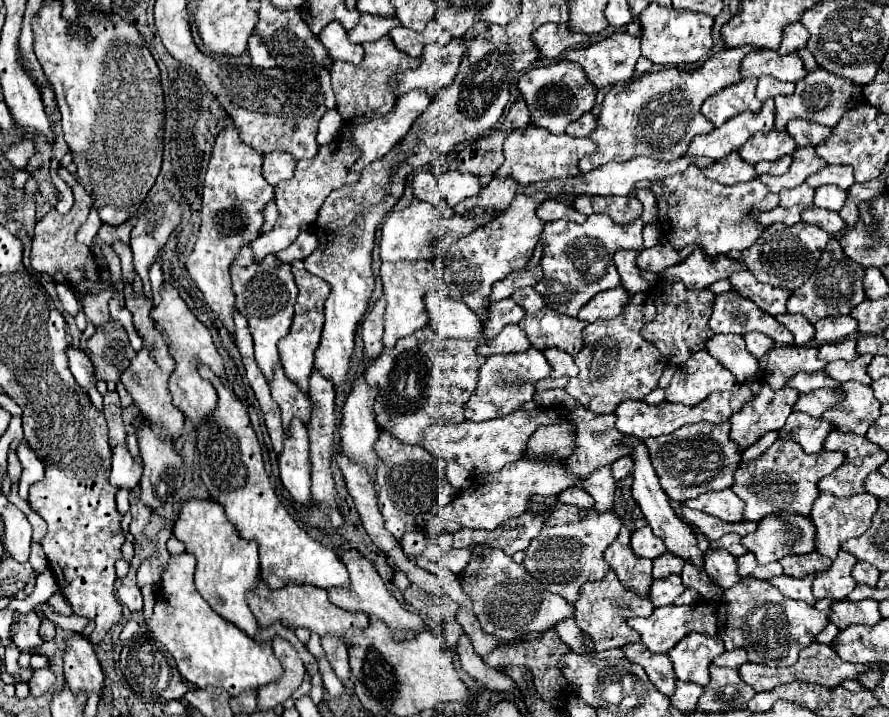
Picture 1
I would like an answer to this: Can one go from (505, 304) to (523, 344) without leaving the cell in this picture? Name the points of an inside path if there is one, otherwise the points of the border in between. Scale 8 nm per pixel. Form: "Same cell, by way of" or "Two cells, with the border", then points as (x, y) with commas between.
Two cells, with the border (486, 339), (493, 339), (505, 326), (508, 326), (509, 324), (518, 324)

